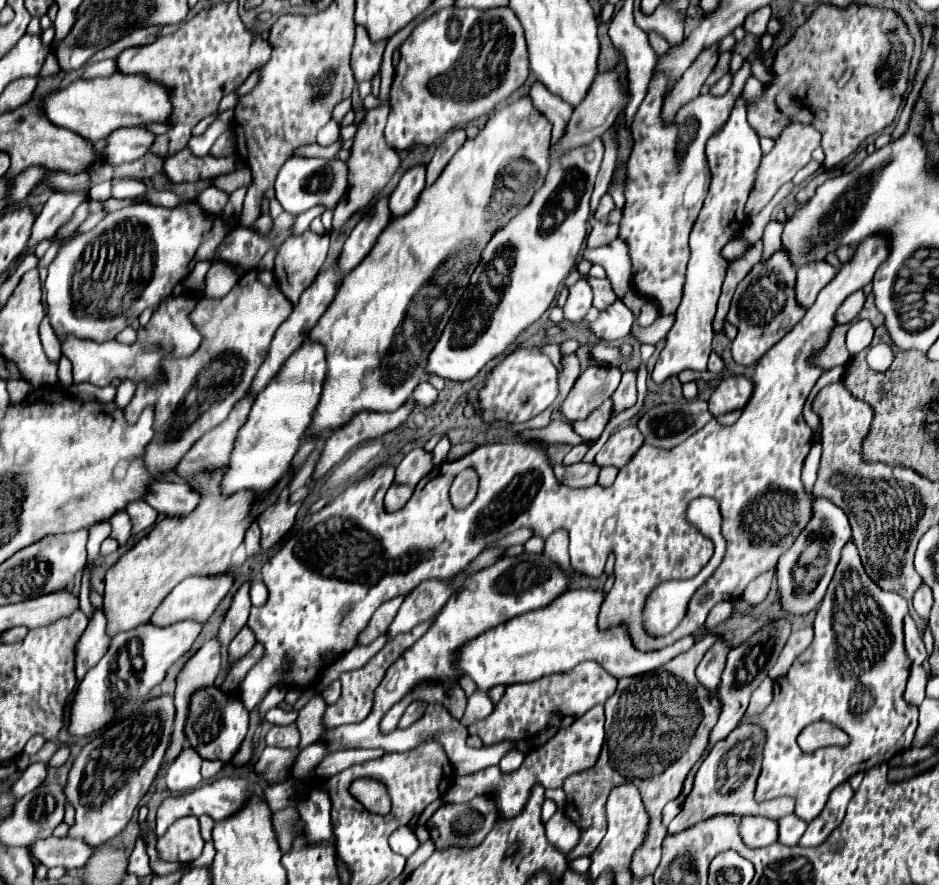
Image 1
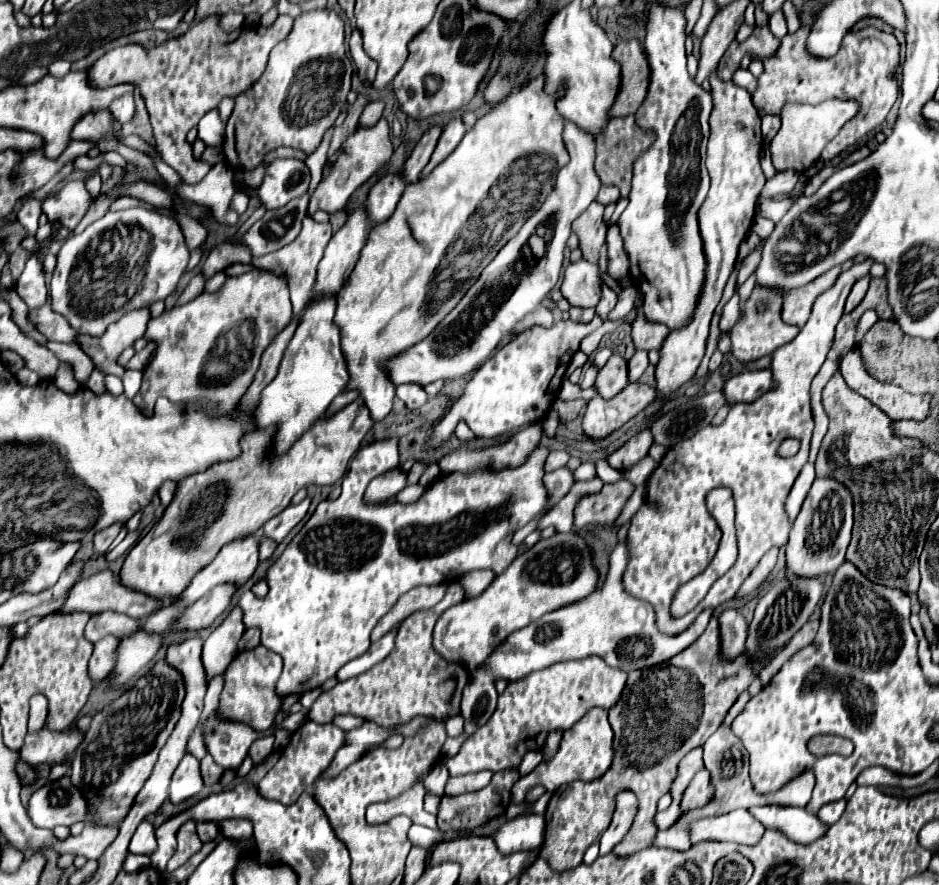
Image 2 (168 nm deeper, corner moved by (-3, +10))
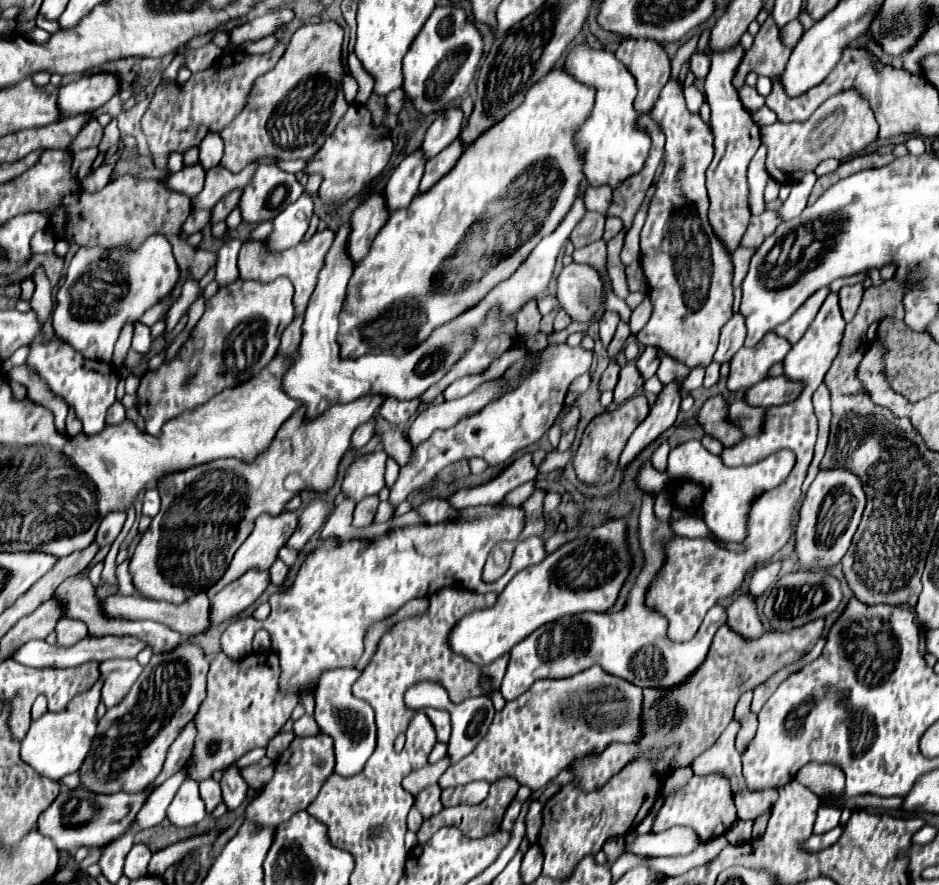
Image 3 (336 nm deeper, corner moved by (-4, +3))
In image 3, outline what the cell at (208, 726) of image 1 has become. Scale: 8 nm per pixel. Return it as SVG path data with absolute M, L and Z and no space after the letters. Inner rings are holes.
M237 765L227 767L223 771L221 789L223 789L223 801L225 801L227 809L235 809L241 805L241 801L245 799L245 793L247 793L247 783L245 783L245 779L241 779L241 771Z

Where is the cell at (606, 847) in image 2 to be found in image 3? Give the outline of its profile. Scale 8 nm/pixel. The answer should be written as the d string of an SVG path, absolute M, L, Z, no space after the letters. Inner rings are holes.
M623 837L609 839L609 841L603 845L603 851L605 851L605 855L607 855L609 865L613 865L613 863L617 861L617 857L625 851L625 839L623 839Z

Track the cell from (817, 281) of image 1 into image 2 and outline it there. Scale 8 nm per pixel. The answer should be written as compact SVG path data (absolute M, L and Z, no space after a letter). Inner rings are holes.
M836 266L830 272L826 272L824 276L818 276L816 280L812 280L812 284L806 284L804 288L800 288L800 292L788 292L788 300L782 306L782 320L786 324L802 328L808 322L808 318L810 318L814 300L822 292L832 288L832 284L840 276L840 272L842 272L842 268Z

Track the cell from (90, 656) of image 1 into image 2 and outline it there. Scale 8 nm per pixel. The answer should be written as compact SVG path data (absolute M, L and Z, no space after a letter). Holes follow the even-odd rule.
M108 636L108 640L100 640L100 644L94 644L94 654L90 658L90 678L94 682L106 680L114 672L116 650L118 640L114 636Z

